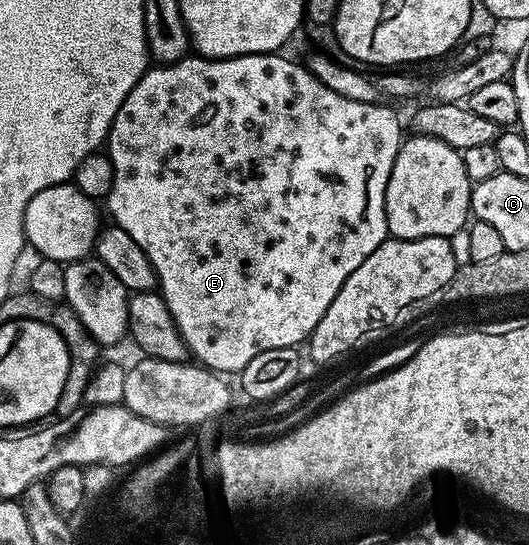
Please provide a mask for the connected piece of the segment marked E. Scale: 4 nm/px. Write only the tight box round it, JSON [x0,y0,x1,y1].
[108,53,404,375]

